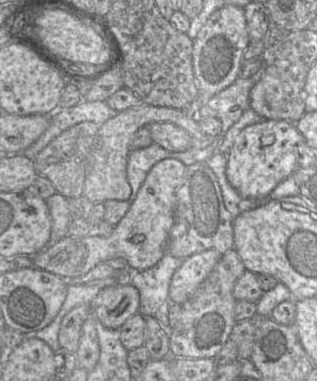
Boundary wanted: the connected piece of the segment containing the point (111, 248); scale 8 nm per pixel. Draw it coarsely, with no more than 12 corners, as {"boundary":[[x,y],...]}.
{"boundary":[[157,162],[110,236],[65,236],[33,267],[68,278],[167,252],[185,168]]}

